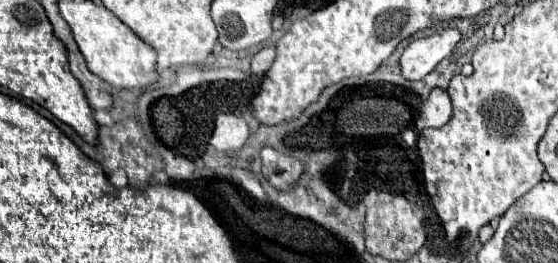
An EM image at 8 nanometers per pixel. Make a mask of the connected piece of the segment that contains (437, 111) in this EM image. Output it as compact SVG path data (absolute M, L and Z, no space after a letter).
M433 88L429 92L429 98L425 100L419 118L415 120L415 126L419 130L423 128L439 128L443 124L447 124L447 120L451 118L451 100L449 94L441 88Z

